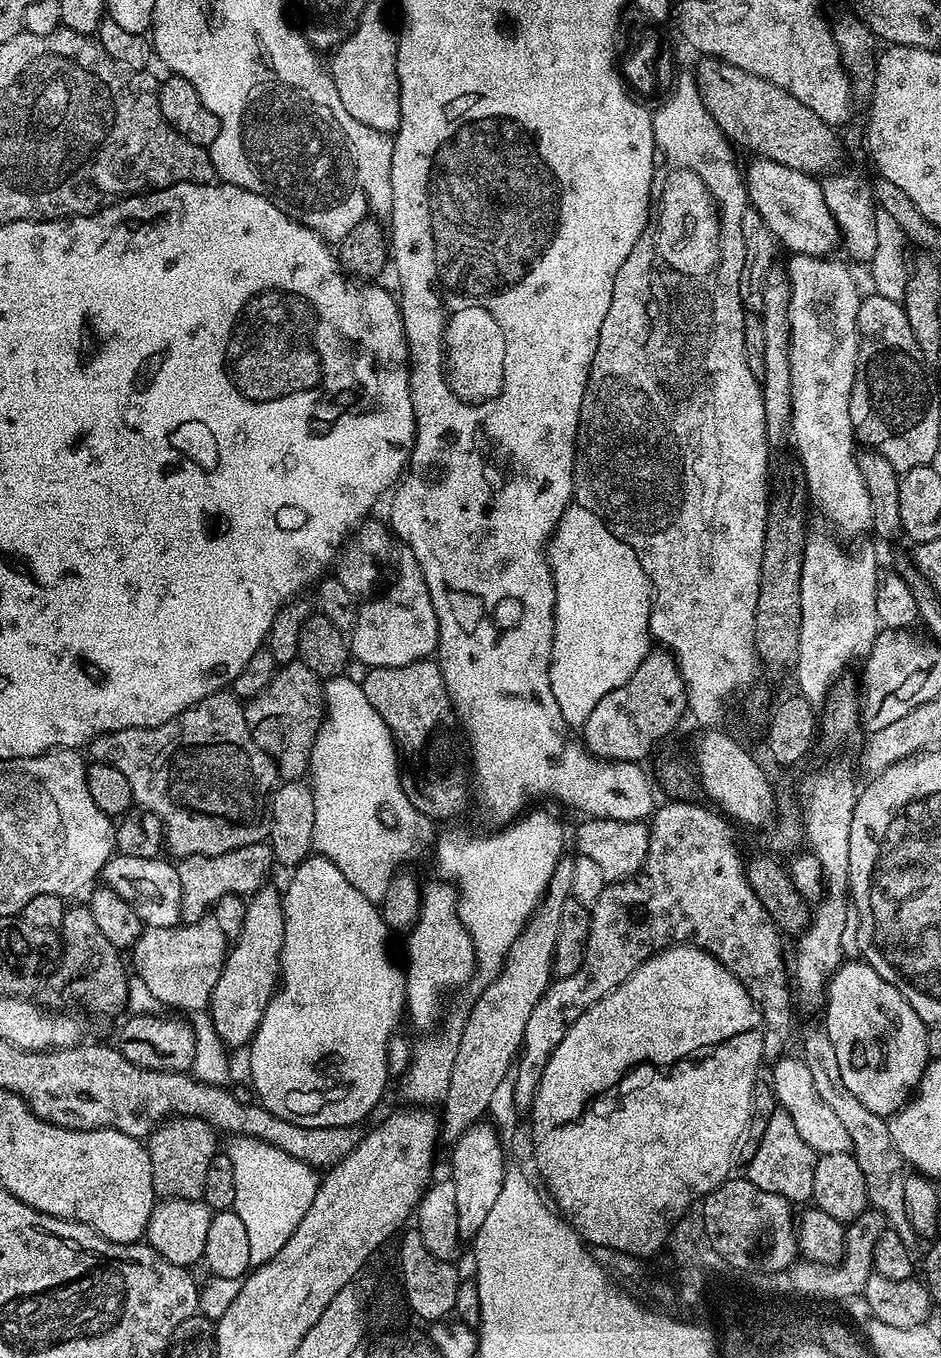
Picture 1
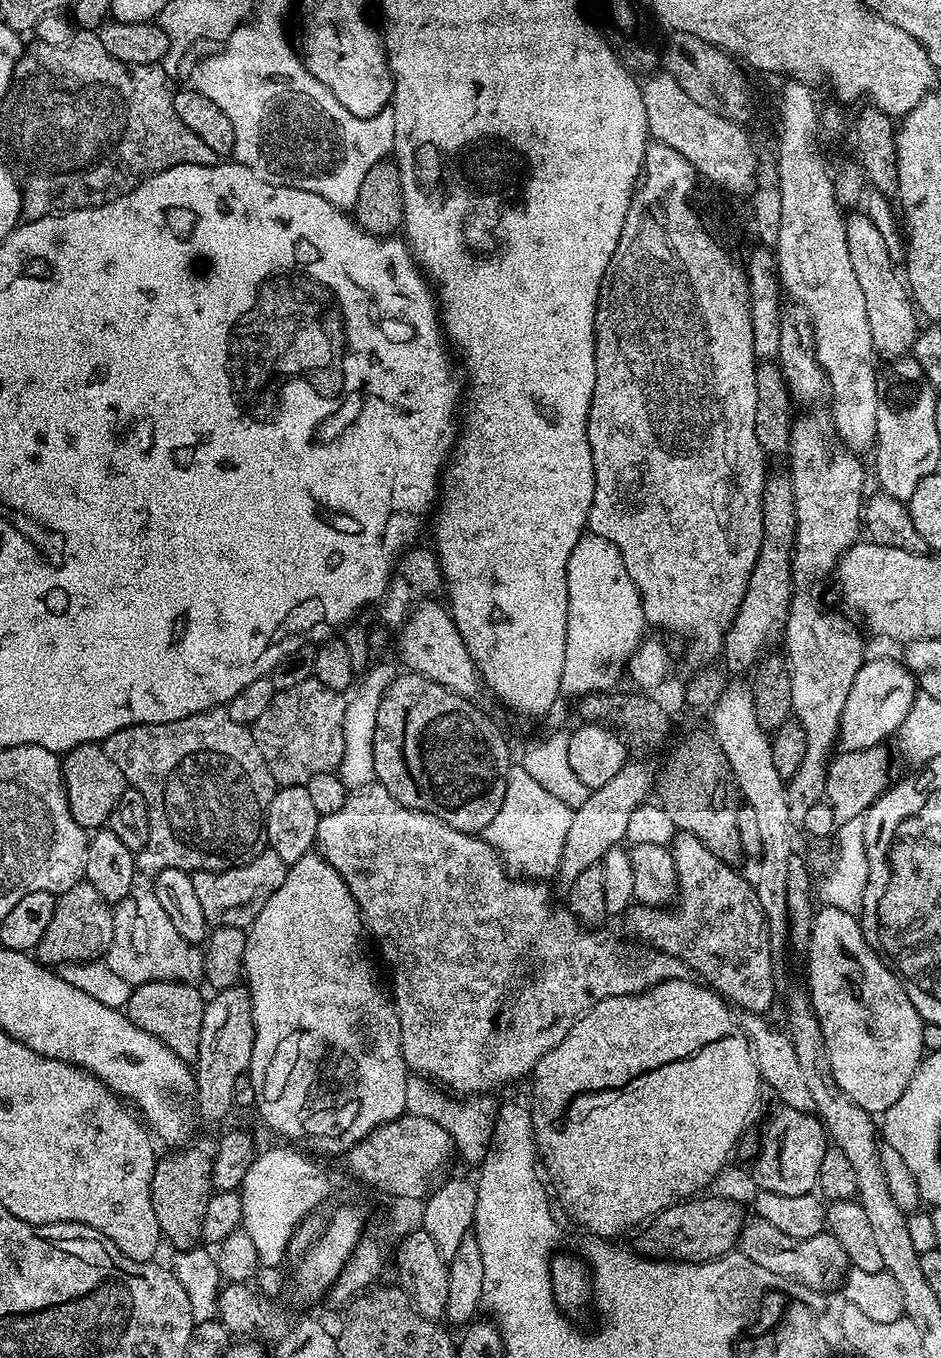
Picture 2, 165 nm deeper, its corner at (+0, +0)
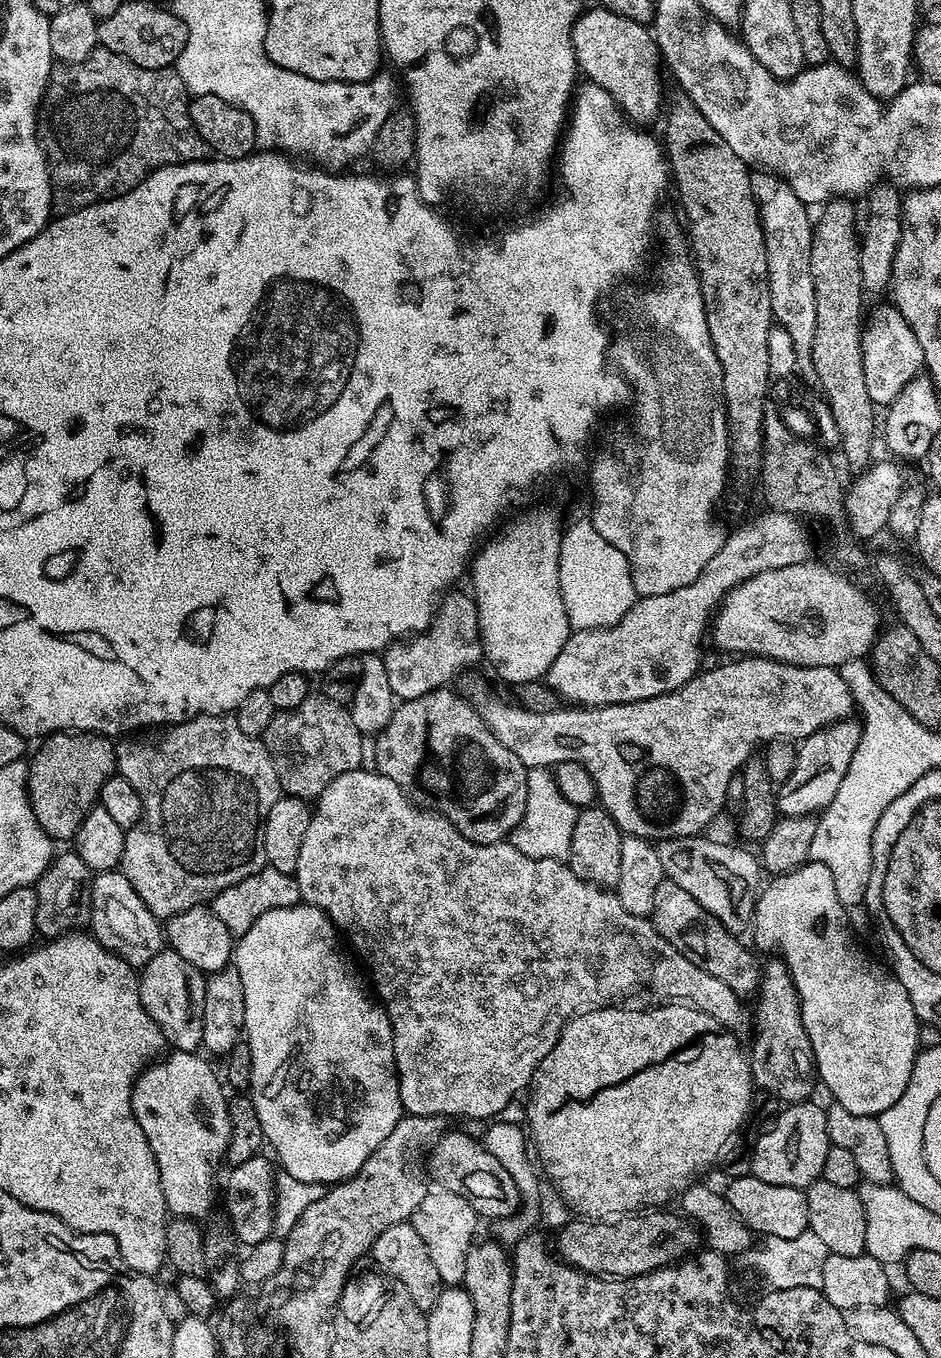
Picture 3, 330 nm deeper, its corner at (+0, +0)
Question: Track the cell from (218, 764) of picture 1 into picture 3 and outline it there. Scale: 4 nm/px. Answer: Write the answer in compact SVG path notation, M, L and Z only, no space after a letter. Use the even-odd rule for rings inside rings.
M221 714L218 716L196 716L192 720L183 720L180 724L166 724L163 726L152 726L147 730L136 730L131 734L115 741L116 745L116 771L134 790L138 790L138 798L142 798L142 810L144 817L134 825L133 828L127 829L124 834L124 849L120 859L119 871L124 873L125 878L130 882L146 902L146 906L157 918L167 918L173 915L172 895L175 892L208 892L215 894L220 892L226 886L242 882L242 878L253 876L258 870L266 867L264 858L264 819L266 814L270 814L270 806L278 802L282 795L280 779L274 770L274 762L270 758L268 749L264 747L263 739L242 734L238 727L235 715Z

